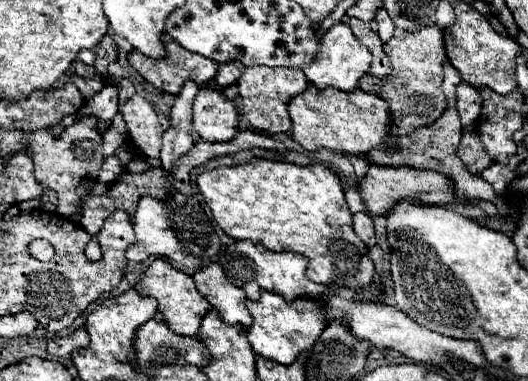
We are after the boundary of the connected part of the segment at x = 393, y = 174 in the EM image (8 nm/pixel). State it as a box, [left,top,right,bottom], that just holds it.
[357,165,453,217]

